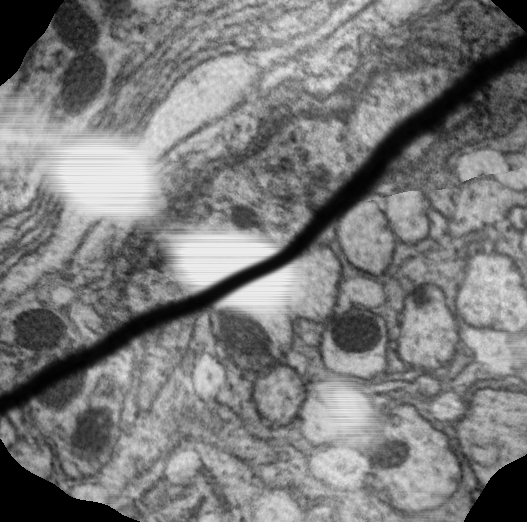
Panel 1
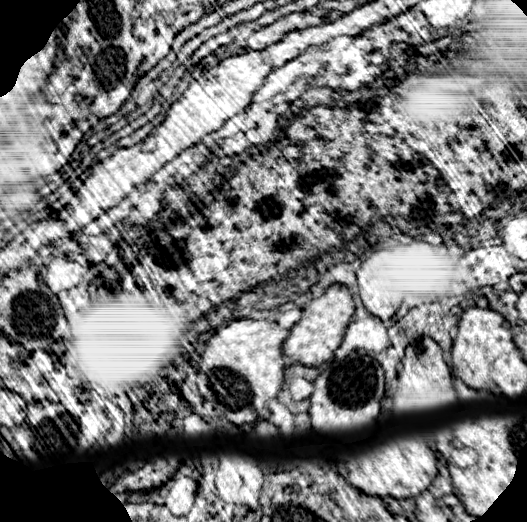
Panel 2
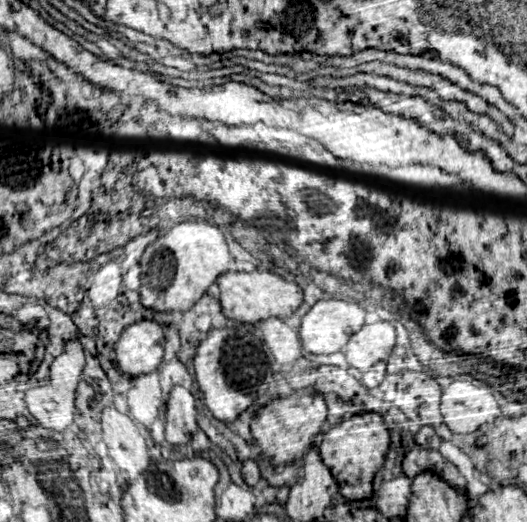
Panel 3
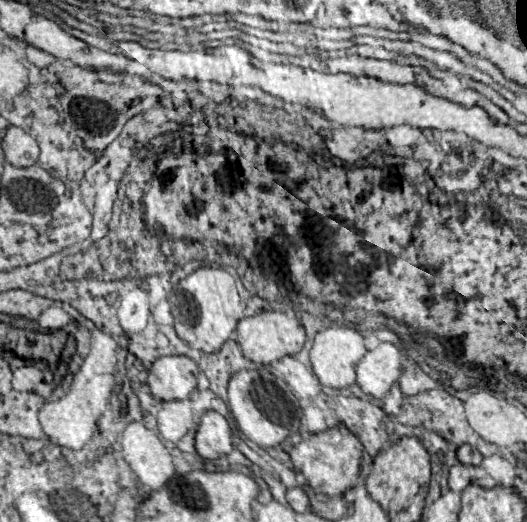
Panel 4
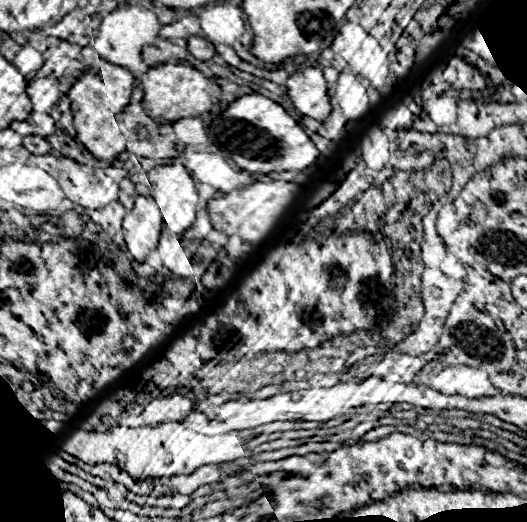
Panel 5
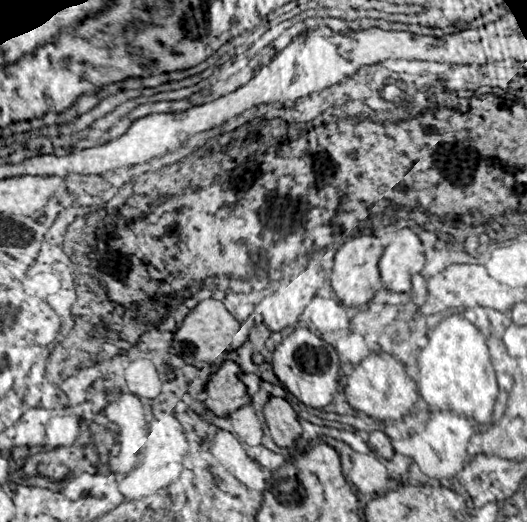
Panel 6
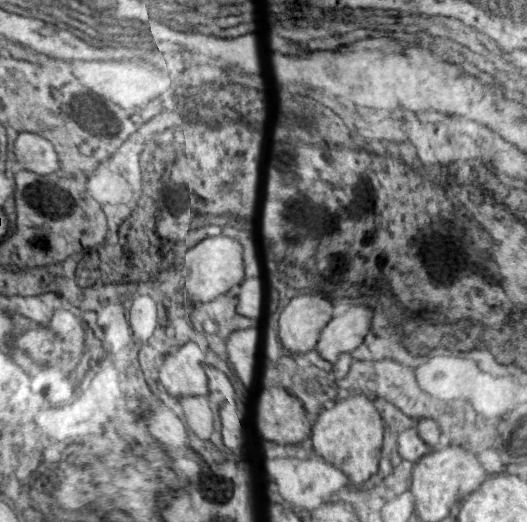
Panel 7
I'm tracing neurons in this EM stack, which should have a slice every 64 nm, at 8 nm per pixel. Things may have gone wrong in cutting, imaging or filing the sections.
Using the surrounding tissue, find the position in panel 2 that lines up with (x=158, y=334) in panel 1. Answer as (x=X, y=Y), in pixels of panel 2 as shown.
(x=149, y=399)

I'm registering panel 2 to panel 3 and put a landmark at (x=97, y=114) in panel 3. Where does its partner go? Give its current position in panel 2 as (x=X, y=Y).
(x=27, y=285)

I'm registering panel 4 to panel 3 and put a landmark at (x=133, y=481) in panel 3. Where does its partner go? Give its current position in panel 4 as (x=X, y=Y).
(x=157, y=497)

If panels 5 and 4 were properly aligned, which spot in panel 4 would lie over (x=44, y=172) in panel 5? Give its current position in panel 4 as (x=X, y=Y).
(x=474, y=428)

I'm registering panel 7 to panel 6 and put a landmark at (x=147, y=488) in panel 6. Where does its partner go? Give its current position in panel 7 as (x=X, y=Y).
(x=56, y=435)

